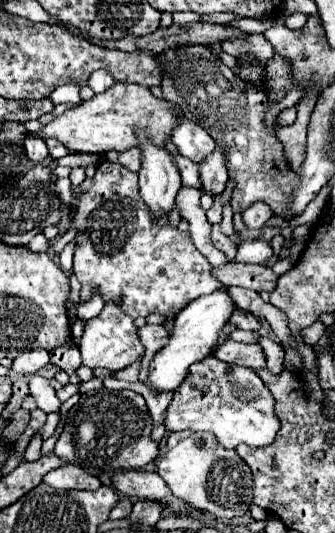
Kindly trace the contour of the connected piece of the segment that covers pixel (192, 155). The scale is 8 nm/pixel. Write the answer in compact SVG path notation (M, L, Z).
M185 118L173 130L173 144L177 146L181 156L193 160L195 164L201 164L201 160L205 160L205 156L215 150L213 138L199 124Z

